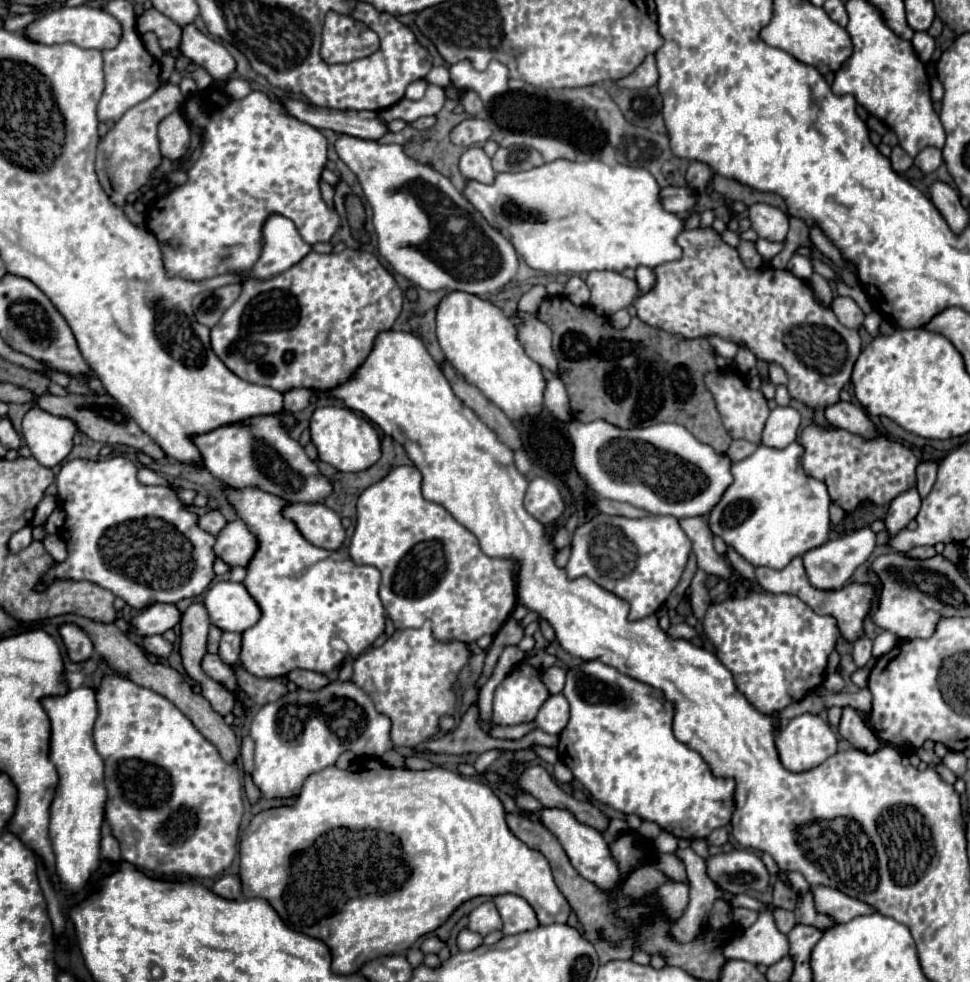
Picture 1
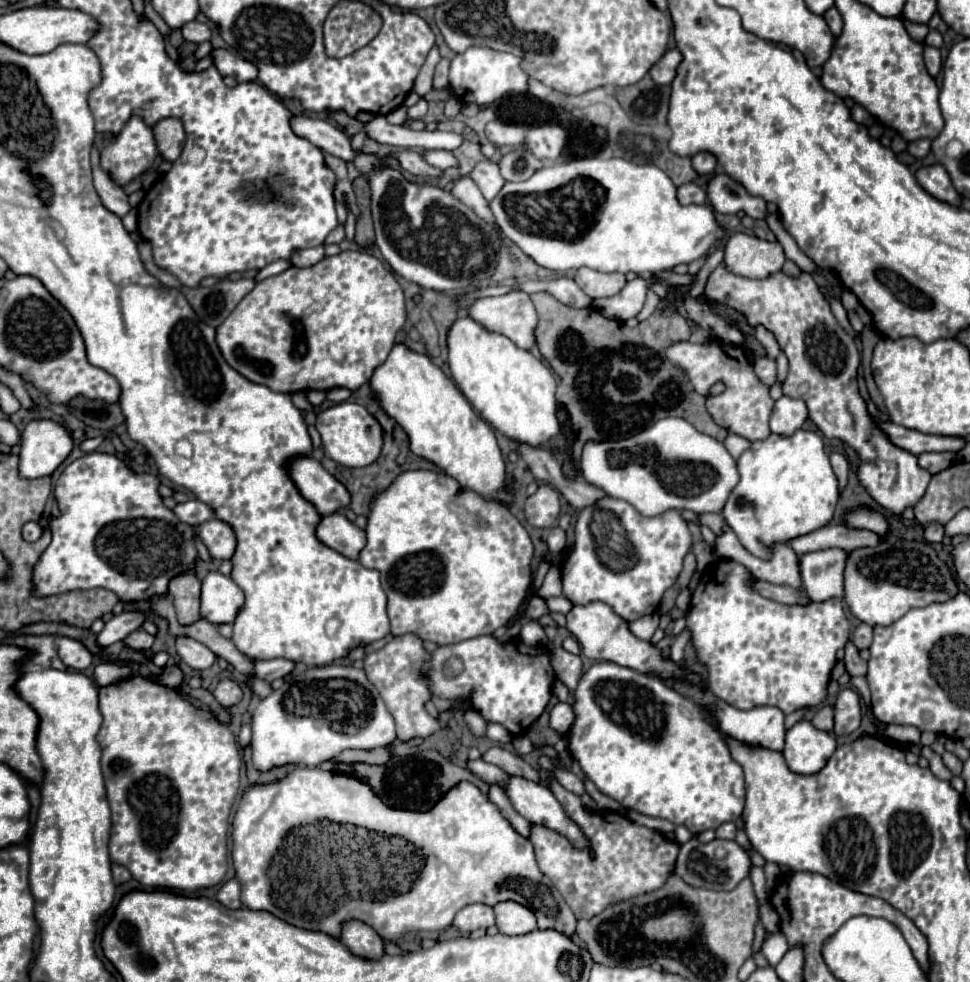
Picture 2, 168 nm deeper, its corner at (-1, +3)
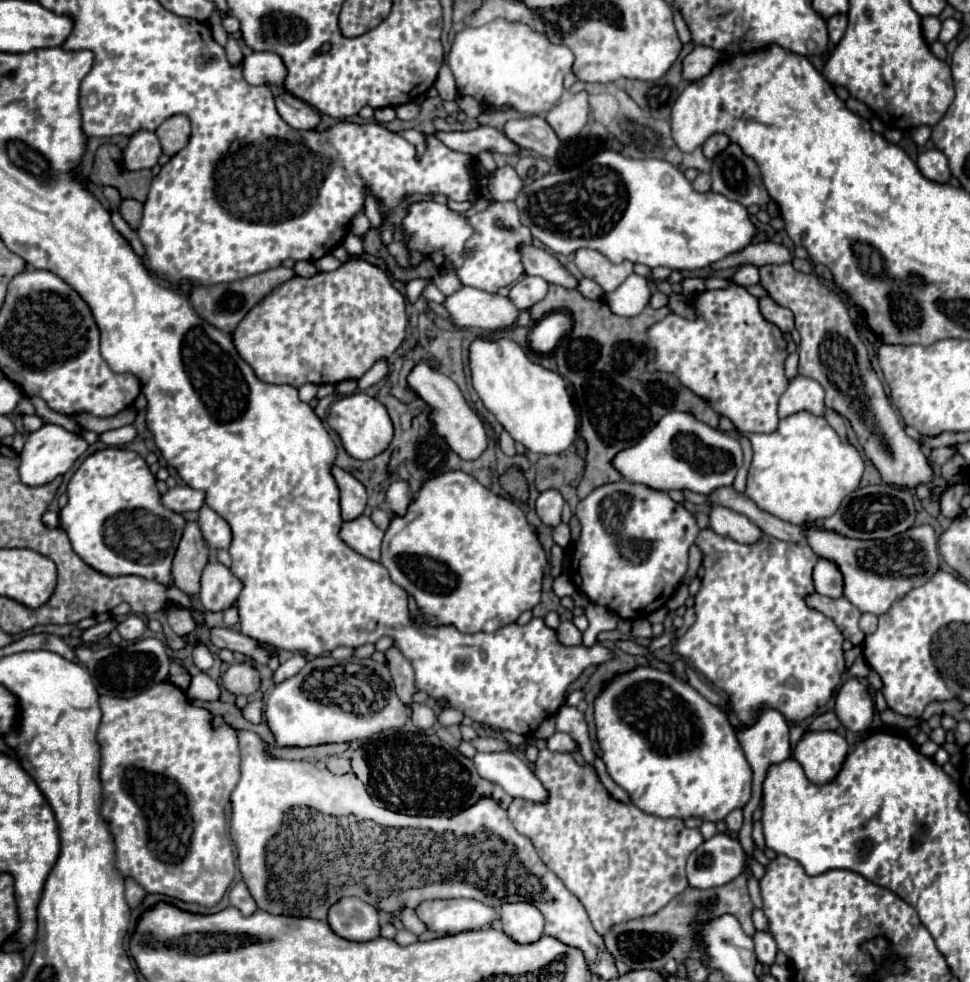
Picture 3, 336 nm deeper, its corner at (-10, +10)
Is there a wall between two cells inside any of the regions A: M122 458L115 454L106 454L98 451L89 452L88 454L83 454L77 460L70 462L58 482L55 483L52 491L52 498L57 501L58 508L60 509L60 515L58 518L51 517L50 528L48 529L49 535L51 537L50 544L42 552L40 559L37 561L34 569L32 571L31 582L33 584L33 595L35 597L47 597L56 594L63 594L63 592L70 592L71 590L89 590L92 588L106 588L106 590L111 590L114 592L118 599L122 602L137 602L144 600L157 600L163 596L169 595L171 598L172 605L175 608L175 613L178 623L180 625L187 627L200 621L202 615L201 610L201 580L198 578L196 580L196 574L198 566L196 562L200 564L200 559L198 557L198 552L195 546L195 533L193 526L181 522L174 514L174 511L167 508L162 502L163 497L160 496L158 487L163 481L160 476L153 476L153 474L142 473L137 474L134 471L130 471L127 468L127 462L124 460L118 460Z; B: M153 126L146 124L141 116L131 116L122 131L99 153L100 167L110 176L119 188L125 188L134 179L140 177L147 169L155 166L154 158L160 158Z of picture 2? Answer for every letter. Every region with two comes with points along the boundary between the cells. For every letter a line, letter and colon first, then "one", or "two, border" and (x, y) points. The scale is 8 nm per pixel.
A: two, border (195, 569), (191, 568), (185, 573), (176, 576), (167, 587), (169, 594)
B: one

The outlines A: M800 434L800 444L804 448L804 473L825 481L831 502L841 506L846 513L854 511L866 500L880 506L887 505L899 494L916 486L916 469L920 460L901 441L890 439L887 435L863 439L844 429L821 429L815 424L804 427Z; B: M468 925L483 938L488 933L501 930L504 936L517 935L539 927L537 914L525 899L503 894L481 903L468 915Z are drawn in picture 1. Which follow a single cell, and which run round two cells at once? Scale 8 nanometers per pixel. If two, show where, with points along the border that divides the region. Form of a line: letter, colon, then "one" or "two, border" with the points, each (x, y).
A: one
B: two, border (493, 900), (492, 903), (502, 920), (500, 929)

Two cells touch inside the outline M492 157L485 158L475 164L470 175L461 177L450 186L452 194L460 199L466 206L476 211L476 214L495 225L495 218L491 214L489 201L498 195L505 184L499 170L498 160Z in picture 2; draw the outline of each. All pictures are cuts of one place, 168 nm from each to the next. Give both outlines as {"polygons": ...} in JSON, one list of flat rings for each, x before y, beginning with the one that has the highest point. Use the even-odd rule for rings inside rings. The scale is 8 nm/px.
{"polygons":[[[488,157,477,162,469,175,487,201,492,201,505,184,499,170,498,160,494,159,492,162,491,159,492,157]],[[469,175,458,179,458,181,450,186,450,189,456,198,476,211,476,214,478,214,480,218,491,223,491,225,495,225,495,218,493,218,491,214,489,201,484,199,482,192,480,192,480,189,478,189,478,186,476,186,476,183,472,181]]]}

